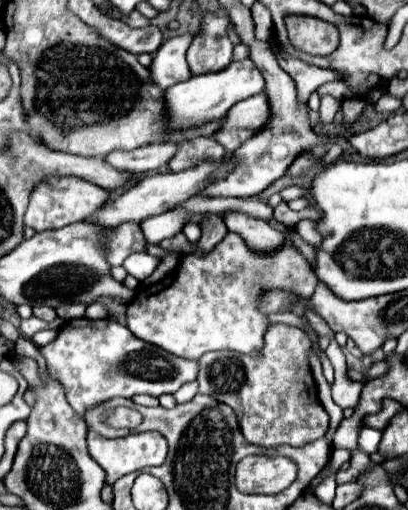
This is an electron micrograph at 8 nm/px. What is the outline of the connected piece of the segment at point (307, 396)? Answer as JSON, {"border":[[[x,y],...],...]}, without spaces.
{"border":[[[281,323],[271,325],[269,331],[265,333],[265,345],[255,357],[235,351],[205,353],[199,359],[199,375],[197,375],[199,393],[213,395],[217,401],[227,403],[235,411],[241,431],[249,443],[263,447],[275,447],[283,443],[291,447],[301,447],[305,443],[323,437],[329,429],[329,417],[317,399],[317,385],[313,375],[309,373],[309,353],[311,353],[311,341],[305,335],[305,331]]]}

